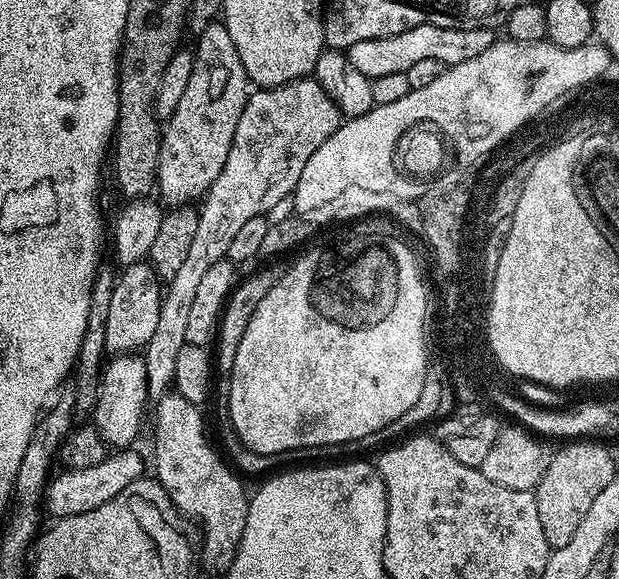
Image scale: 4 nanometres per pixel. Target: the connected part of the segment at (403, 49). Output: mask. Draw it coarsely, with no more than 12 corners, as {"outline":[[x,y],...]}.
{"outline":[[415,25],[358,41],[349,63],[366,79],[419,61],[454,67],[491,49],[492,27]]}

